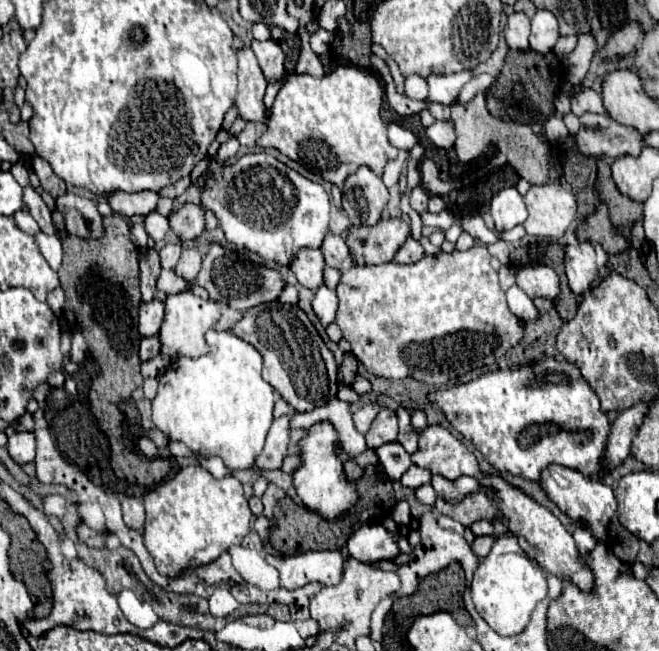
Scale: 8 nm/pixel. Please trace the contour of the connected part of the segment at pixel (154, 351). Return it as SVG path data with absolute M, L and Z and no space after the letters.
M150 336L150 338L142 338L140 340L140 362L146 362L154 356L158 356L158 338L156 336Z

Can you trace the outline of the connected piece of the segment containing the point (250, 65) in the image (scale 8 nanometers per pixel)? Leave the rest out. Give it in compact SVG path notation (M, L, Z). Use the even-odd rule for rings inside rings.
M252 48L238 50L238 90L234 98L234 106L238 108L238 116L246 122L266 122L262 98L266 92L266 78L258 66L258 60Z

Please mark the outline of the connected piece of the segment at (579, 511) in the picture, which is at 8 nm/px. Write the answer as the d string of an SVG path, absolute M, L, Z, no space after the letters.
M552 464L550 468L546 468L546 472L542 472L542 486L550 500L554 500L564 514L568 514L572 520L586 522L586 528L598 542L606 540L610 518L616 514L616 498L608 484L604 484L602 480L594 480L578 470L568 470Z

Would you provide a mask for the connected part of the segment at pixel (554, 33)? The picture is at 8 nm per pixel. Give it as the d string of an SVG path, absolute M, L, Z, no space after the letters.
M538 10L532 18L532 36L530 36L530 48L540 54L548 54L556 40L558 40L558 20L548 10Z

